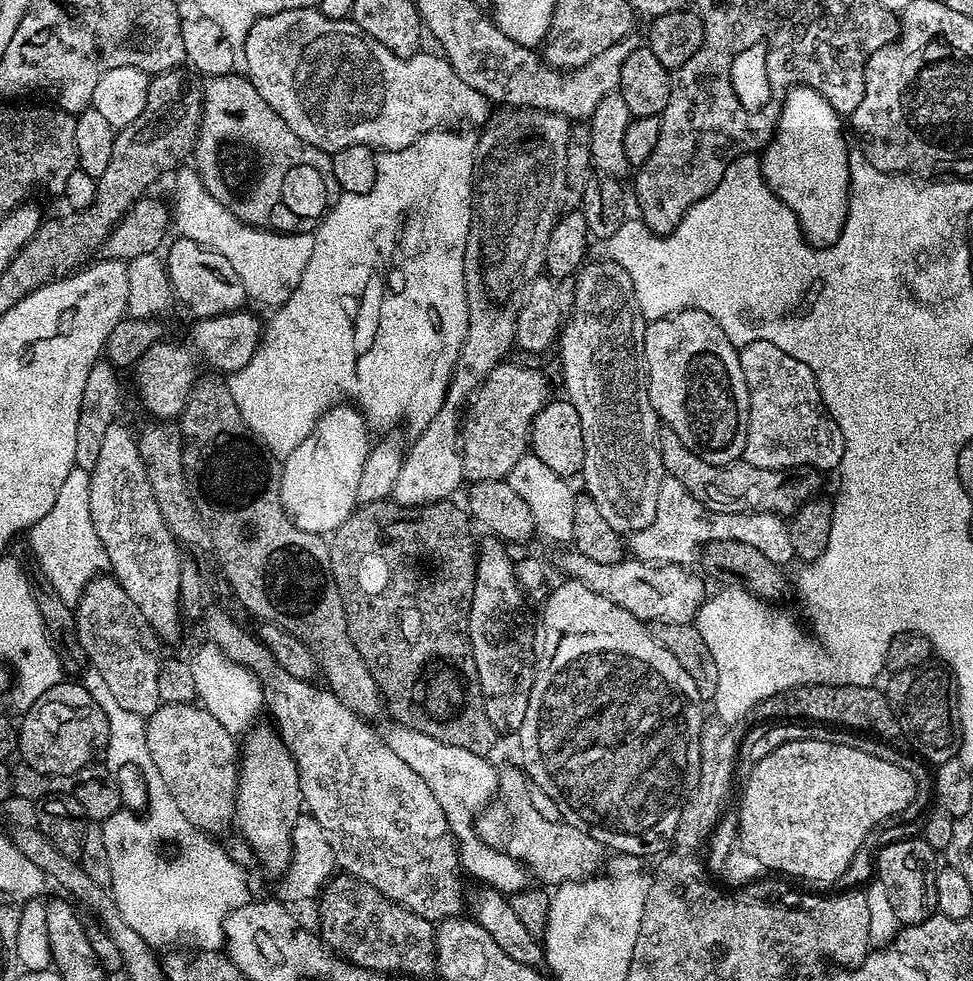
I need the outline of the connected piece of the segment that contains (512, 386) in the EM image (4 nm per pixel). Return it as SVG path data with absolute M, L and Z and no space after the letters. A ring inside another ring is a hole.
M505 362L494 366L476 387L462 416L464 474L469 481L502 480L514 470L514 462L530 448L532 423L550 399L548 380L536 368Z

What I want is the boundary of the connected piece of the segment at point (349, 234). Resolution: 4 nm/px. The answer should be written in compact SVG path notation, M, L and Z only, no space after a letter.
M437 130L422 134L422 138L418 138L418 142L414 142L410 146L406 146L397 152L381 151L376 158L378 166L378 178L374 182L374 190L370 190L361 196L355 196L349 192L337 195L334 203L329 207L326 215L315 225L314 228L314 254L310 254L310 262L306 262L306 274L302 274L302 282L298 282L298 286L294 290L294 294L290 294L290 298L279 308L271 313L272 321L267 321L266 327L263 329L260 345L254 354L254 358L250 358L250 362L246 362L242 366L242 370L231 373L227 377L228 388L234 396L234 401L237 403L238 410L241 411L241 416L250 426L250 430L255 434L259 443L267 446L269 452L277 458L289 456L294 450L294 446L298 446L298 442L302 442L304 438L311 434L314 426L320 420L320 415L327 412L329 408L335 408L341 402L351 402L355 407L359 408L364 413L364 419L368 421L369 429L376 428L396 428L405 420L410 427L413 428L413 433L419 434L427 424L434 418L434 414L438 414L438 410L442 410L442 402L448 393L448 384L452 381L452 371L458 362L458 354L464 345L466 338L466 330L468 329L468 303L466 302L466 282L464 281L464 255L466 254L466 238L470 234L470 226L472 225L472 206L474 203L474 169L476 167L476 142L477 137L471 136L468 132L456 132L460 130Z

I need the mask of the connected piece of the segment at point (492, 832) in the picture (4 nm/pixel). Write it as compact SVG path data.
M501 767L498 772L498 795L485 804L484 811L476 817L476 835L483 844L514 858L529 869L535 879L537 876L551 886L588 879L599 869L596 867L600 859L601 864L605 859L604 845L574 826L542 818L533 804L533 795L530 781L519 767Z

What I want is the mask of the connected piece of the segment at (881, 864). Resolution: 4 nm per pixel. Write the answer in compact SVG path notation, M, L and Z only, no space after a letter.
M922 838L896 840L874 856L874 876L886 886L891 909L901 925L921 924L923 920L937 915L934 882L938 871L938 852Z

